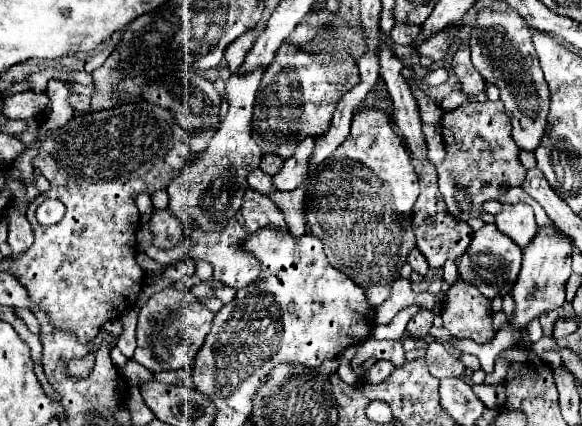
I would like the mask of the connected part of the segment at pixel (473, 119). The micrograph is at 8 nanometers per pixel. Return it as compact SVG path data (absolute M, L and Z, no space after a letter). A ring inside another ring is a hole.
M470 100L468 106L460 106L456 110L446 112L442 116L440 134L444 138L446 156L440 164L436 164L436 172L438 172L440 194L450 214L468 220L468 214L460 214L454 206L452 192L456 182L468 186L468 190L472 190L472 198L476 198L478 204L484 204L488 200L498 200L502 188L520 186L520 182L524 182L526 168L520 162L520 148L512 138L512 124L504 112L502 102L486 100L480 104L476 100Z

